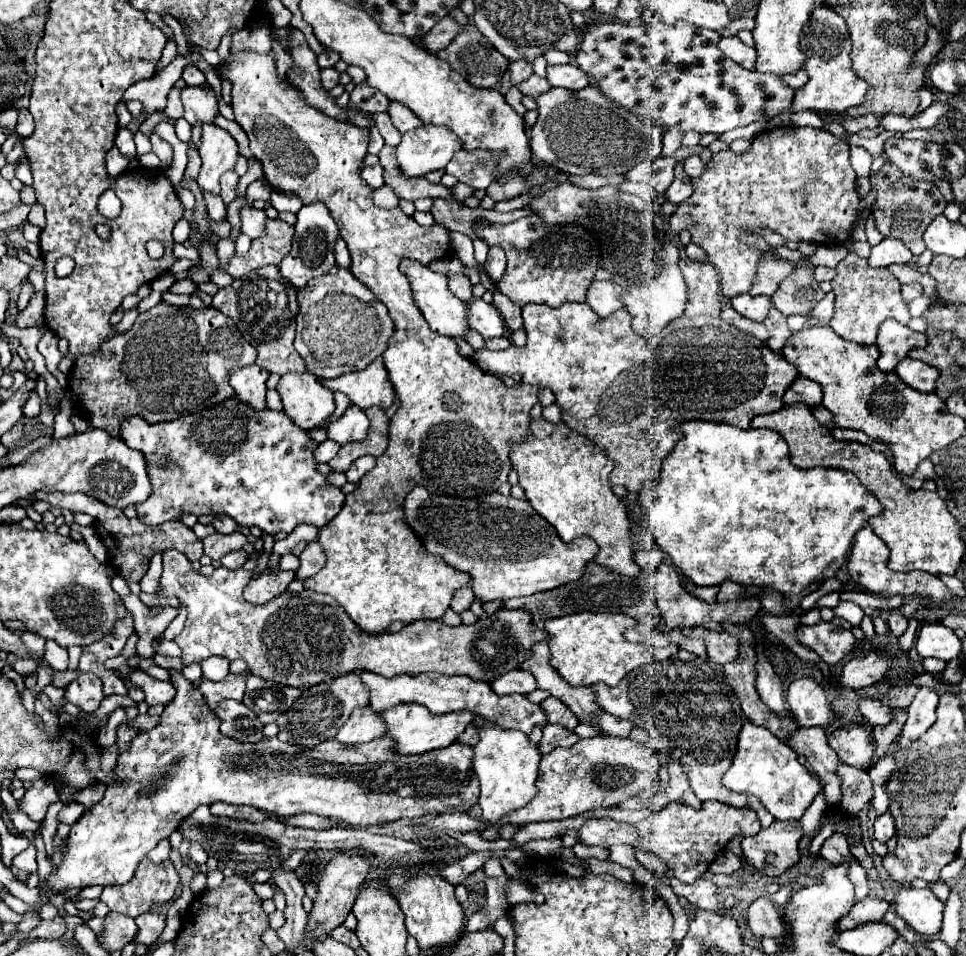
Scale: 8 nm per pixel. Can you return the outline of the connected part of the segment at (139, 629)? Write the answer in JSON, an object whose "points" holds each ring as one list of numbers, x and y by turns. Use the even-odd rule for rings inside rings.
{"points":[[135,595,123,597,123,605,131,613,131,617,133,617,135,633,141,637,141,641,137,643,137,655,153,657,155,649,153,649,151,643,177,617,177,609,171,607,171,605,165,605,157,615,153,615,151,609,139,597,135,597]]}

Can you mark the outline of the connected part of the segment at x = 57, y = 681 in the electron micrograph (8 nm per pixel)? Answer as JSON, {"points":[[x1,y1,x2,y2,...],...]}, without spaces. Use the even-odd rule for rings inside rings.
{"points":[[53,671,51,685,53,685,53,687,65,687,65,685,69,685,77,675,79,675,79,671]]}

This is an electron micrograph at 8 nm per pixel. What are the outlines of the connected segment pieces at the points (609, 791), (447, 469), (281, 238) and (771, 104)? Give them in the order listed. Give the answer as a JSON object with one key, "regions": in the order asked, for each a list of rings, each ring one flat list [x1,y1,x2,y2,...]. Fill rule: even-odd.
{"regions":[[[613,735,579,739,571,747,557,747,541,757,539,779,537,779,539,793,523,809,517,809,507,817,503,817,501,825,555,821,555,819,575,817,599,807,613,807,639,795,649,785,659,785,659,757,653,749,635,743,631,739,613,737]],[[237,53,237,55,231,55,231,59,221,65,219,69,221,77,229,79,233,83,233,101,231,101,231,107,235,111,235,121,245,129,245,133,249,135,249,141,251,141,251,153,255,159,259,159,263,163,263,173,265,173,265,179,269,181,269,185,277,191,291,191,295,195,299,195,303,199,305,205,309,203,315,203,315,201,321,201,325,203,325,207,331,211,331,217,335,219,337,227,339,227,339,233,341,237,345,239,347,247,349,247,349,253,351,253,351,273,363,283,367,285,379,301,383,301,389,309,389,315,395,323,395,333,391,335,389,339,389,349,383,353,383,359,385,359,385,367,389,371,389,379,397,391,397,399,401,401,401,407,397,409,397,413,391,417,391,423,389,423,389,447,387,451,377,459,377,465,375,469,371,469,361,481,359,481,359,487,349,493,345,497,345,503,343,503,343,509,339,511,339,515,327,523,321,531,319,531,319,543,327,555,327,563,325,567,305,579,305,587,311,589,311,591,317,591,317,593,327,593,331,595,333,599,337,599,339,605,343,605,343,609,347,611,347,615,367,633,383,633,387,631,389,623,391,621,403,621,403,623,411,623,411,621,419,621,419,619,439,619,445,609,449,607,451,603,451,597,453,597,453,591,465,587,469,581,471,581,471,575,469,573,463,573,463,571,457,571,455,567,447,565,441,557,435,557,435,555,429,555,425,549,423,549,423,543,419,541,419,537,415,537,415,533,411,533,411,527,407,525,407,521,403,521,403,501,407,497,407,493,413,489,413,485,423,485,431,495,449,495,449,497,467,497,467,499,473,499,473,497,483,497,483,495,491,495,495,493,505,481,507,481,507,475,511,471,511,461,509,461,509,441,519,441,527,435,527,429,529,429,529,411,531,407,537,403,537,393,539,393,539,387,535,385,527,385,527,383,517,383,513,387,507,387,501,379,497,379,495,375,491,373,483,373,473,361,465,359,463,355,459,355,459,349,455,345,455,341,451,337,443,337,443,335,437,335,429,329,425,317,421,315,421,311,415,307,413,303,413,293,411,293,411,285,407,281,407,277,399,271,399,261,403,257,409,257,409,259,415,259,415,261,421,261,423,265,429,265,431,261,437,261,441,257,445,257,449,253,449,233,447,229,443,229,441,225,433,225,433,227,421,227,415,223,413,217,407,217,399,207,397,209,391,209,391,211,385,211,377,205,373,205,371,201,371,193,373,189,361,179,361,161,363,157,367,155,367,145,369,145,369,131,367,129,359,129,359,127,351,127,349,123,343,123,343,121,335,121,331,117,327,117,325,113,309,107,303,97,299,97,301,93,297,89,291,89,291,85,287,85,283,79,277,79,275,75,275,61,273,61,273,55,253,55,253,53]],[[279,217,269,219,265,235,253,239,251,249,245,255,233,255,225,265,225,271,237,279,265,265,279,267,279,261,287,257,287,253,291,251,291,241,295,235,293,229,295,229,293,225,281,221]],[[607,21,583,27,579,33,583,33,583,39,575,61,599,85,601,93,663,129,677,127,701,135,719,135,789,111,795,97,795,89,787,87,777,75,747,71,727,59,715,45,721,39,717,31,685,21,673,25,641,23,637,27]]]}

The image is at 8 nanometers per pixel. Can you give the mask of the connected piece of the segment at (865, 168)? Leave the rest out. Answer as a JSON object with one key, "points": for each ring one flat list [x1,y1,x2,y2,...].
{"points":[[851,145,851,165,853,165,857,177,869,177,871,175,871,163,873,163,873,157,869,151,865,151,863,147]]}

